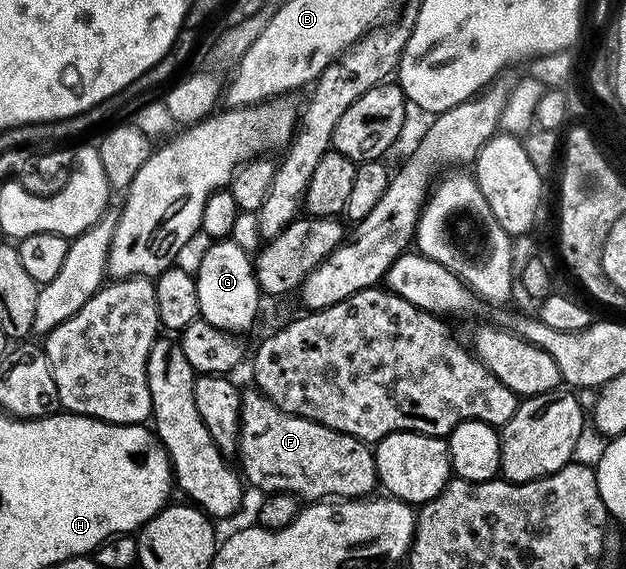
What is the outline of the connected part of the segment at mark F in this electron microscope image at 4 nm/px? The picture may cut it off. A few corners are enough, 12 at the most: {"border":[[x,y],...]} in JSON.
{"border":[[241,396],[240,470],[262,492],[356,499],[374,448]]}

